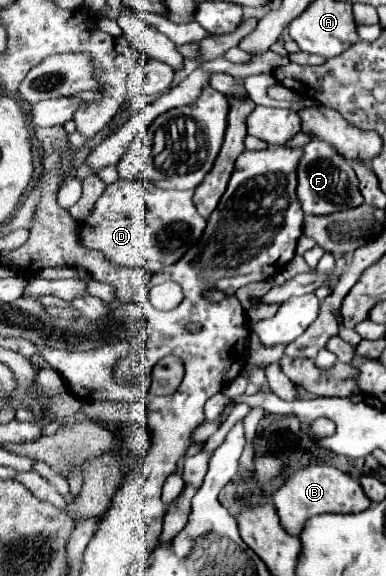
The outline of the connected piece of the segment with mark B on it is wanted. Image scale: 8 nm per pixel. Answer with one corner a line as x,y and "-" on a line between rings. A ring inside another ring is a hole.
308,465
300,467
294,473
290,473
284,481
282,487
278,487
270,495
278,517
280,525
290,531
290,535
298,535
302,529
302,523
310,515
320,515
320,513
360,513
364,511
370,501
366,499
362,487
358,487
358,481
352,479
348,473
342,473
336,467
328,465

